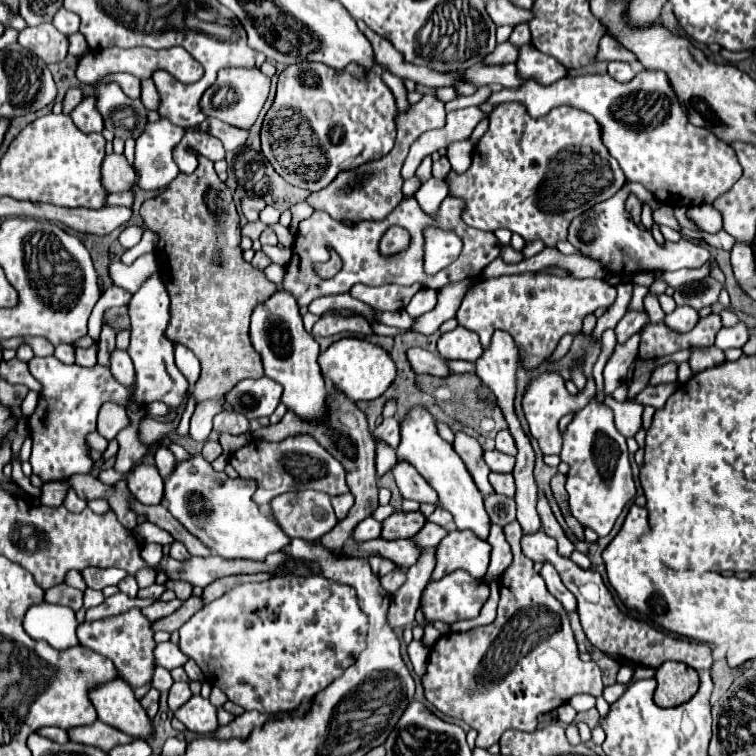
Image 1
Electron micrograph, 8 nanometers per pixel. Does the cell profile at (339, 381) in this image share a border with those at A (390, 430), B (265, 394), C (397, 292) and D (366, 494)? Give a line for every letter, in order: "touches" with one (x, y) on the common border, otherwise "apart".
A: apart
B: apart
C: apart
D: touches (344, 395)

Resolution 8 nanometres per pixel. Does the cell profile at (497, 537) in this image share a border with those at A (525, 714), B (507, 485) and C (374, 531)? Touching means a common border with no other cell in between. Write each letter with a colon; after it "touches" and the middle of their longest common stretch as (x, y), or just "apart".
A: touches (510, 550)
B: apart
C: apart

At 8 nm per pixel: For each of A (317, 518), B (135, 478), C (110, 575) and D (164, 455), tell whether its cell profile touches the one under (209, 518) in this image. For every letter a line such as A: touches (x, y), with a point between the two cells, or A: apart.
A: touches (279, 525)
B: touches (163, 490)
C: apart
D: touches (172, 470)

